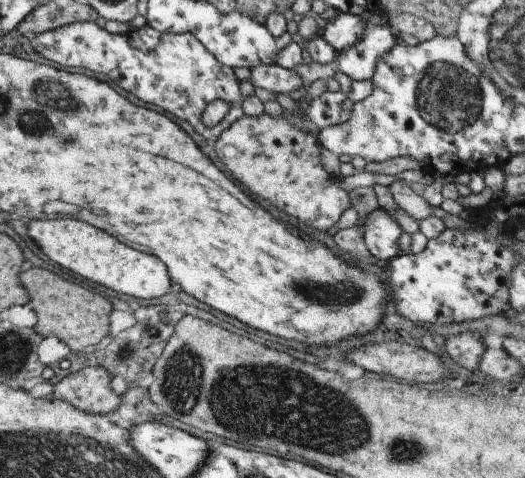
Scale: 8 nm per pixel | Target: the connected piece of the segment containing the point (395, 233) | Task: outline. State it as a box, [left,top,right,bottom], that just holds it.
[363,208,402,262]

